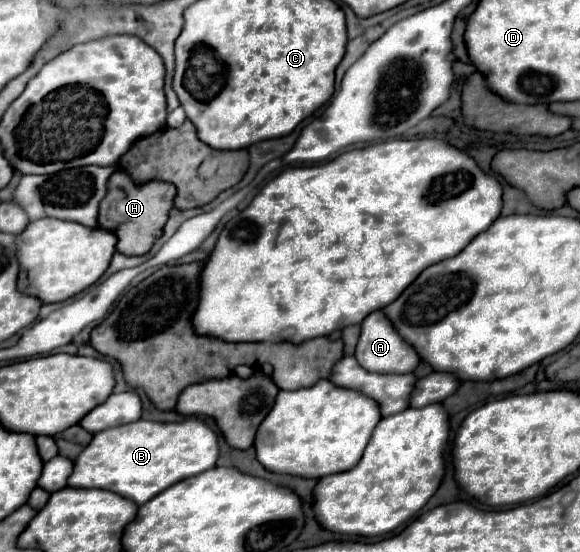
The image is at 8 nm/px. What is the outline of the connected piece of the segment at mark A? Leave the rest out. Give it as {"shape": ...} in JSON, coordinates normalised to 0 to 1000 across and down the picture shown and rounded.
{"shape":[[[648,562],[648,565],[634,569],[631,583],[624,583],[624,605],[621,605],[610,645],[621,656],[621,663],[638,670],[638,674],[686,674],[686,678],[697,678],[697,674],[710,674],[724,656],[721,638],[710,634],[710,627],[686,605],[679,587],[669,580],[669,572],[659,562]]]}

